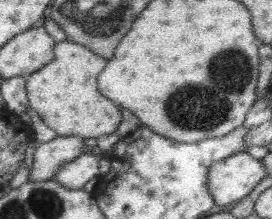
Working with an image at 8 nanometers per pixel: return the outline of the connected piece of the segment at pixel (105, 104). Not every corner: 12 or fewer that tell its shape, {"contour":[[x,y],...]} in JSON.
{"contour":[[57,42],[26,76],[30,108],[58,136],[116,133],[122,112],[100,93],[106,66]]}

